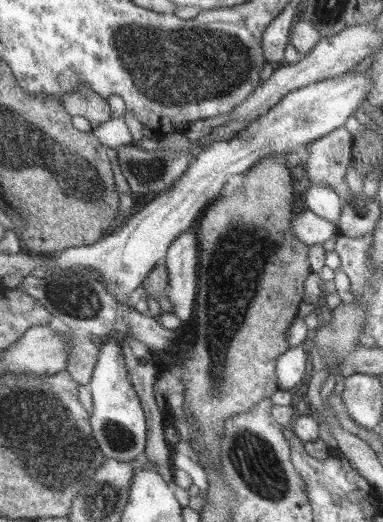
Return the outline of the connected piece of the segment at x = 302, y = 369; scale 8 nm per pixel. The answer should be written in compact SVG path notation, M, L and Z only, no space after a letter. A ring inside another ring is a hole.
M302 346L288 349L286 353L278 359L278 384L280 390L290 390L306 375L306 361L308 361L307 351Z

